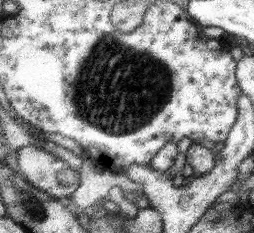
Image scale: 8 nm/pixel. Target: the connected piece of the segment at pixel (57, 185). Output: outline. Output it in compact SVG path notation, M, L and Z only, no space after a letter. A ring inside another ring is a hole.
M34 145L23 147L18 154L19 169L35 187L60 201L71 198L80 189L81 171L73 170L61 158Z

